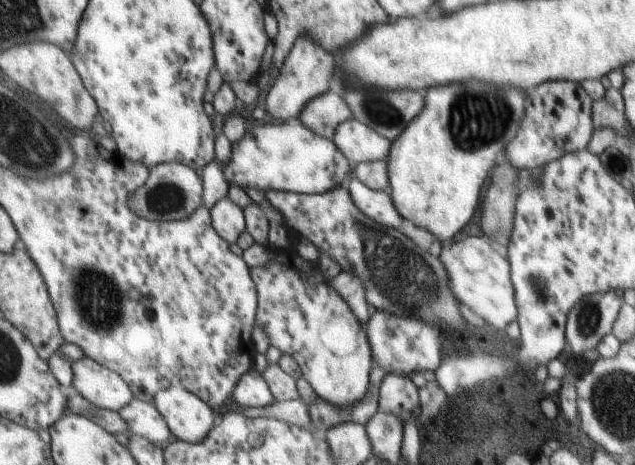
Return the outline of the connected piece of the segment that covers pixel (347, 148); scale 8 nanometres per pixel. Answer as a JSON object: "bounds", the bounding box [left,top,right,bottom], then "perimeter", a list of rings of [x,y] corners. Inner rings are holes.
{"bounds":[331,118,390,165],"perimeter":[[[352,118],[336,124],[331,142],[350,165],[374,160],[386,161],[390,143],[363,123]]]}

